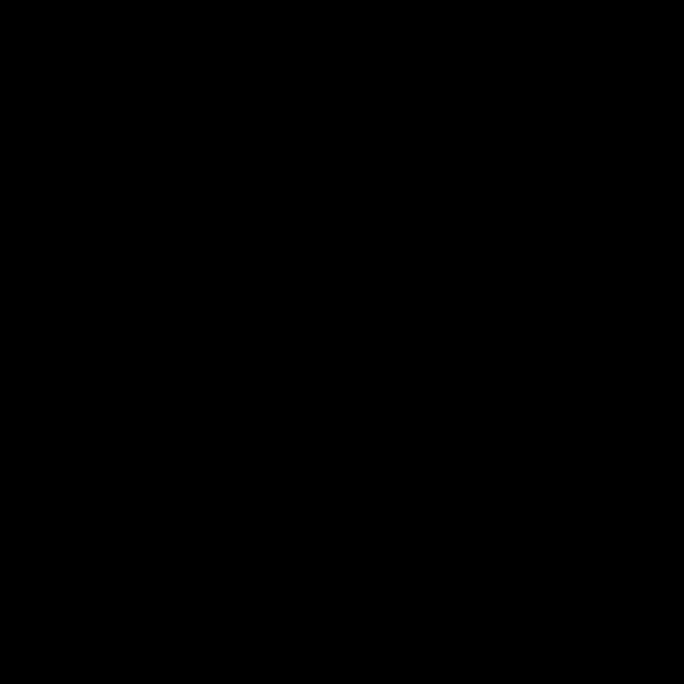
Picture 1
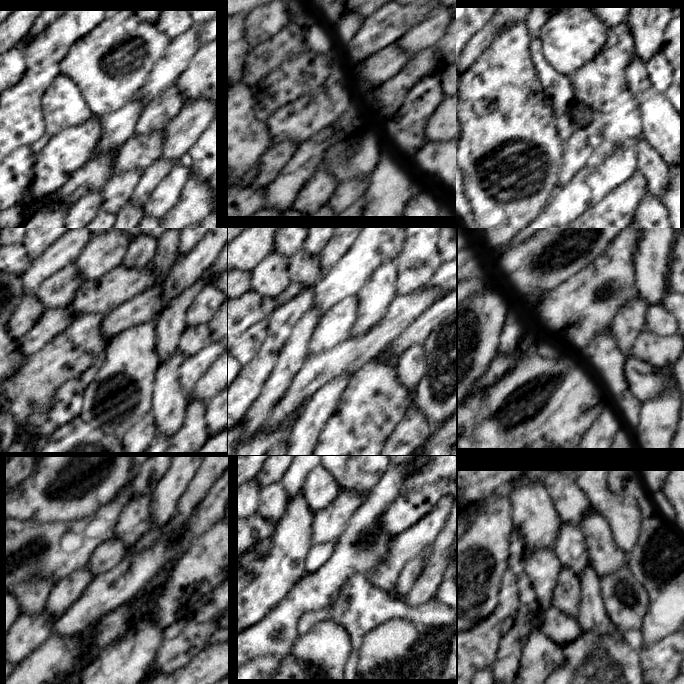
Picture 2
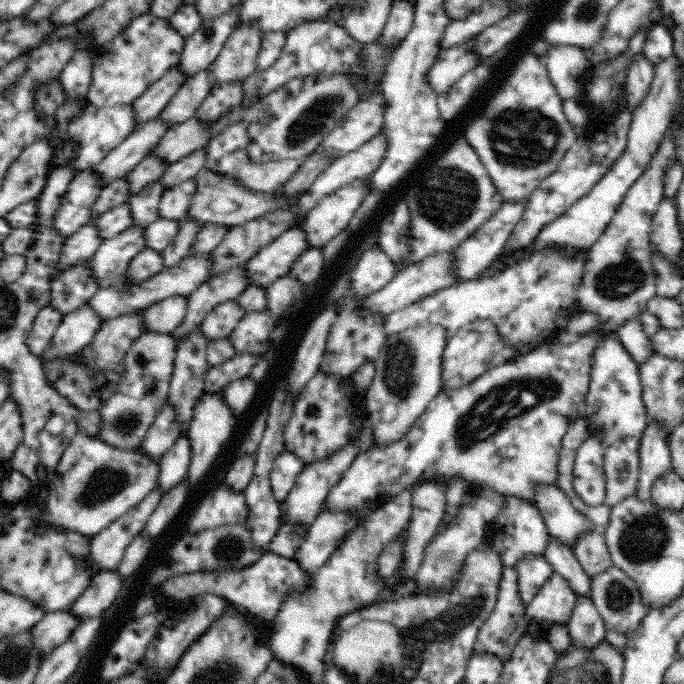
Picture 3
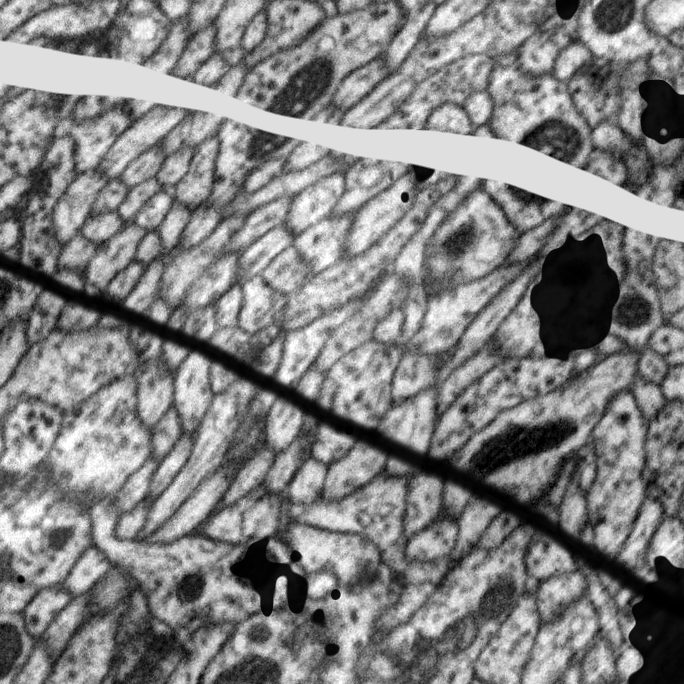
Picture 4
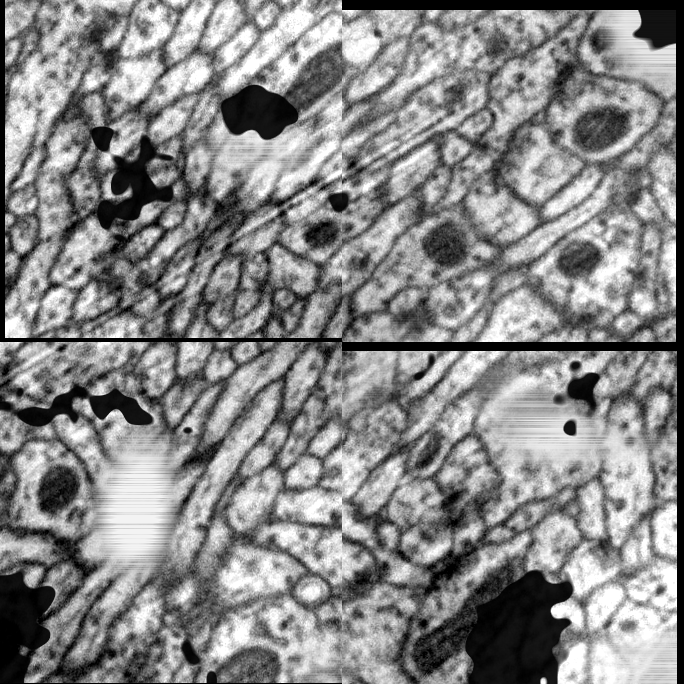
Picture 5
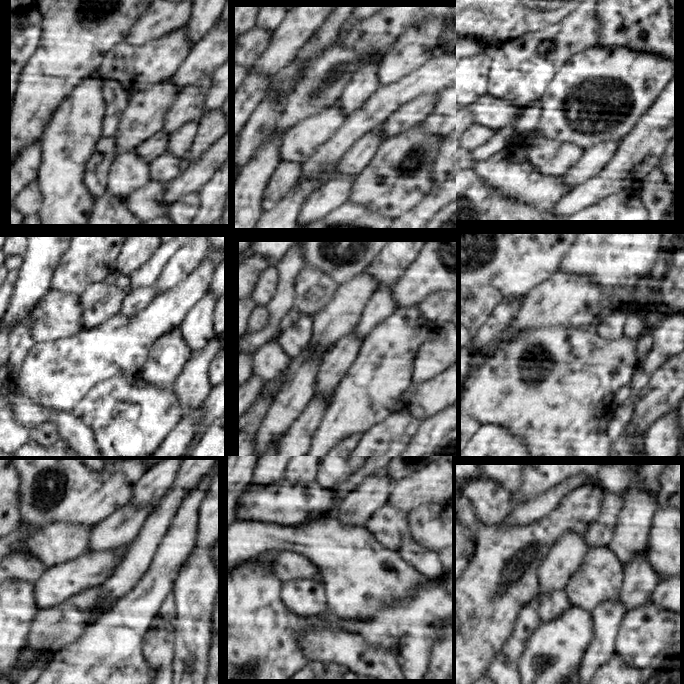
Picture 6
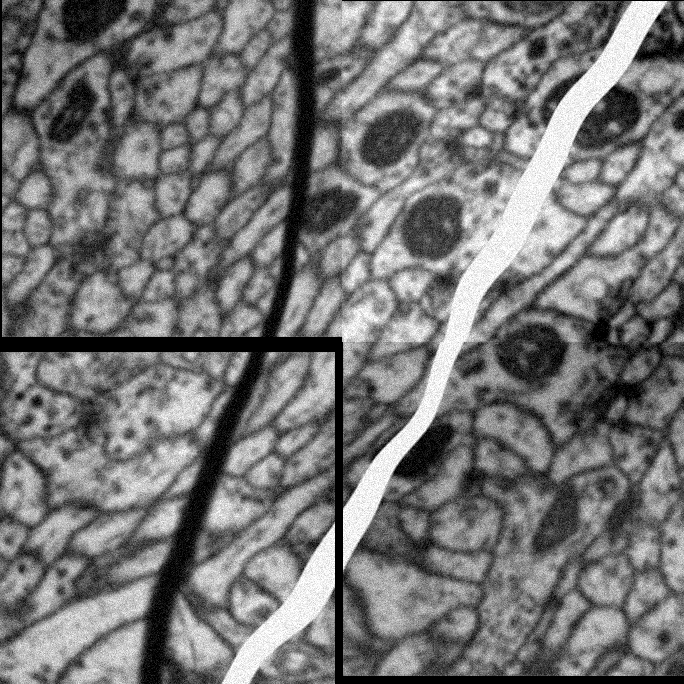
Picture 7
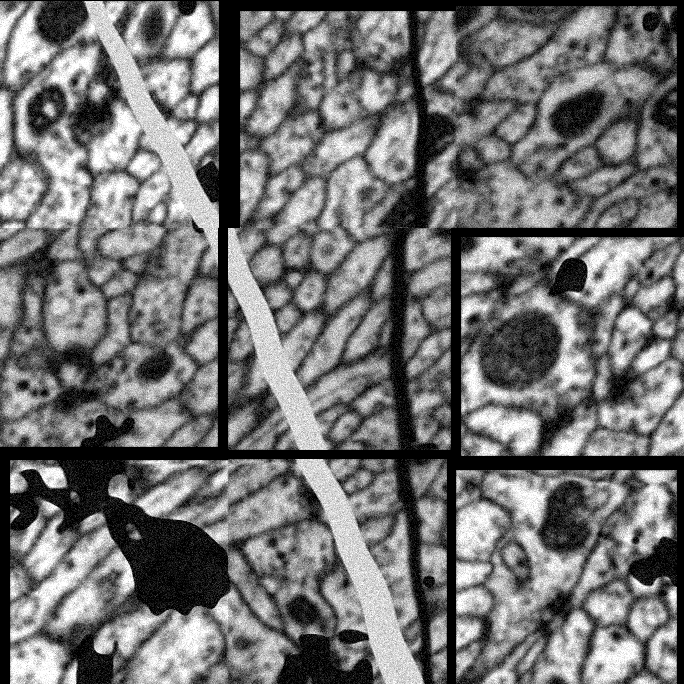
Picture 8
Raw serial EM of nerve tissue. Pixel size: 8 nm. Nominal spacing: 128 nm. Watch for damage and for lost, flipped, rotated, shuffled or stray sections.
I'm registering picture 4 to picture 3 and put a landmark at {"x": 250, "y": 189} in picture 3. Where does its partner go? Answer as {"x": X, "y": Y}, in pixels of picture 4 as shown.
{"x": 224, "y": 194}

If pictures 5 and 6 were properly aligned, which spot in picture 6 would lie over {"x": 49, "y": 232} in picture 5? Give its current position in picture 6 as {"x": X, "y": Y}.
{"x": 40, "y": 244}

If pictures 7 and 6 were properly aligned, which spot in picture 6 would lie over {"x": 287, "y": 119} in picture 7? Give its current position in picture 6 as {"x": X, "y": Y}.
{"x": 274, "y": 132}

